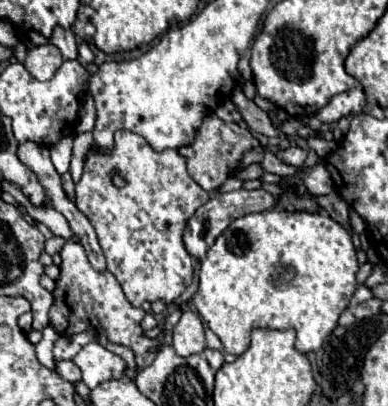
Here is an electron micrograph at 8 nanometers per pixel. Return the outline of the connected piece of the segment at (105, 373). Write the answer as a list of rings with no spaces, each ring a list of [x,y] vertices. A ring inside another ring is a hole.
[[[97,341],[93,343],[87,343],[75,357],[73,361],[77,363],[77,367],[81,369],[83,373],[83,383],[91,389],[91,387],[97,387],[99,383],[105,383],[105,381],[111,381],[111,379],[121,379],[125,375],[125,369],[127,369],[127,363],[107,351],[103,345],[99,345]]]

